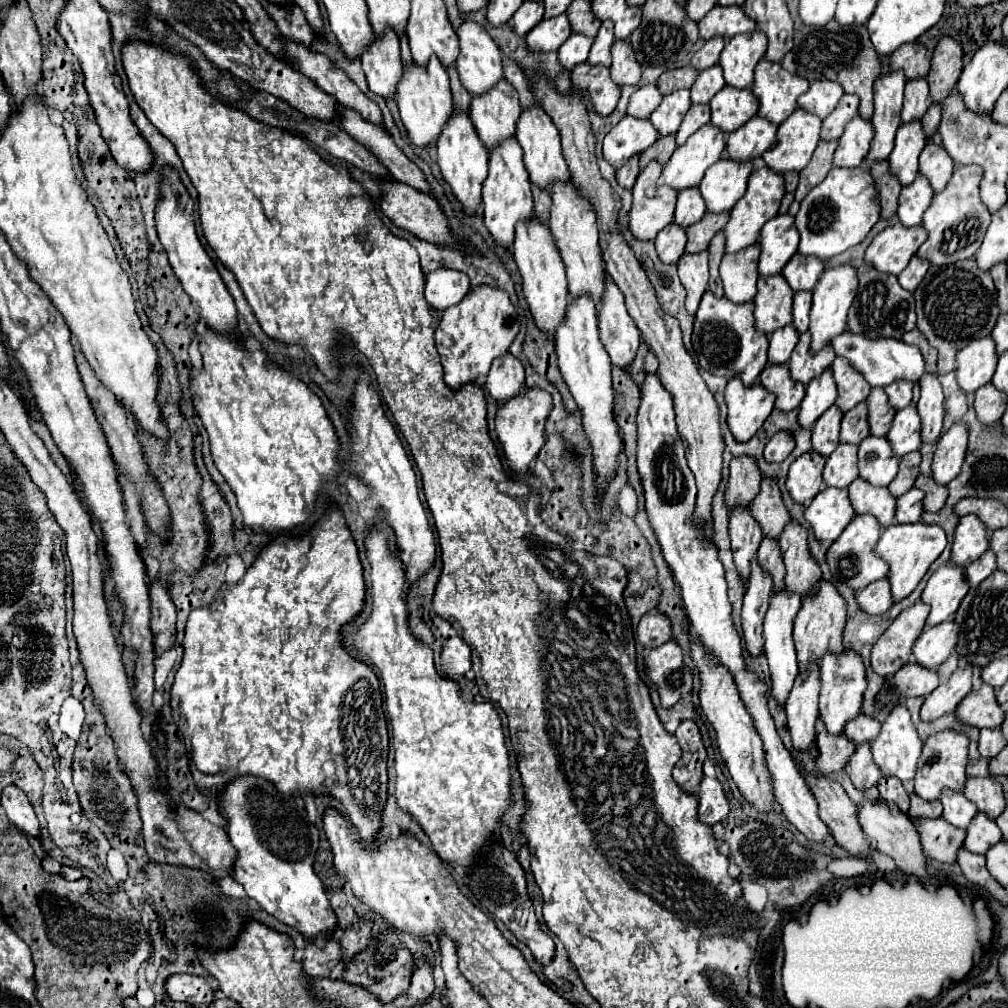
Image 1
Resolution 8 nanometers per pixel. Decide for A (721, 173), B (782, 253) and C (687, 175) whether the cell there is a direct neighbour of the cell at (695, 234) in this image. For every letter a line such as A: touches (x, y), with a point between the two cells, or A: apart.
A: touches (717, 213)
B: apart
C: apart

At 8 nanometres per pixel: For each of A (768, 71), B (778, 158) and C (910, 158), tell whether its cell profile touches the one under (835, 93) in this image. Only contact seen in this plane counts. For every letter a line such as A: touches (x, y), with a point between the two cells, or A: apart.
A: touches (801, 94)
B: touches (810, 112)
C: apart

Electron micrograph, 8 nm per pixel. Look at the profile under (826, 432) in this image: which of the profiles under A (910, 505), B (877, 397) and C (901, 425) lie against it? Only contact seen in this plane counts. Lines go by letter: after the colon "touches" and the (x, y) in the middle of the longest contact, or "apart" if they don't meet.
A: apart
B: apart
C: apart

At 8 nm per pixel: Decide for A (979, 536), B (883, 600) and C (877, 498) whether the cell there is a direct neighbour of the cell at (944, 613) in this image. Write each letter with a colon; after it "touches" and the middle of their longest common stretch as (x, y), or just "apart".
A: touches (955, 565)
B: apart
C: apart

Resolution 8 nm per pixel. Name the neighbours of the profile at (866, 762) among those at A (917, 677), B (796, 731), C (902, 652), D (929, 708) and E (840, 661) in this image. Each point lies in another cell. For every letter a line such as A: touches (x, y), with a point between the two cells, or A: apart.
A: apart
B: apart
C: apart
D: apart
E: apart

